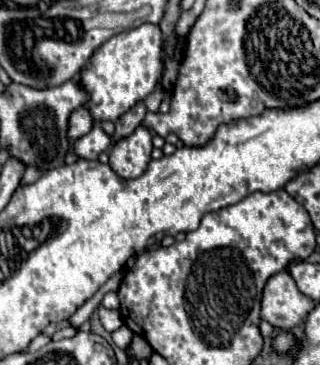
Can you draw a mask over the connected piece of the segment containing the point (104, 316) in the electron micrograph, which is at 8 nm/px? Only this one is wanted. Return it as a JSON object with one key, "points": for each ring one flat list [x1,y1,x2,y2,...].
{"points":[[102,305,98,307,98,315,100,315,100,321,104,325,106,331,116,331,122,327,122,319,120,319,120,313,116,309,104,309]]}

